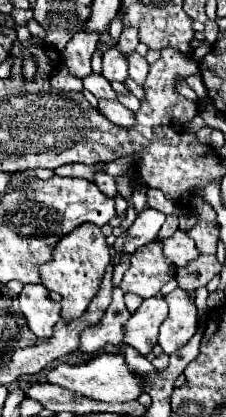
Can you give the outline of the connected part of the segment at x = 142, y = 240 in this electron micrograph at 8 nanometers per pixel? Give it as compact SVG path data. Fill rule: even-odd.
M152 208L142 210L136 216L134 224L128 228L128 236L124 234L124 236L116 238L116 242L112 246L112 264L114 266L120 264L124 254L130 258L134 254L134 250L138 250L138 248L146 246L148 242L156 240L156 234L162 228L162 224L164 224L164 214L162 212L152 210Z

